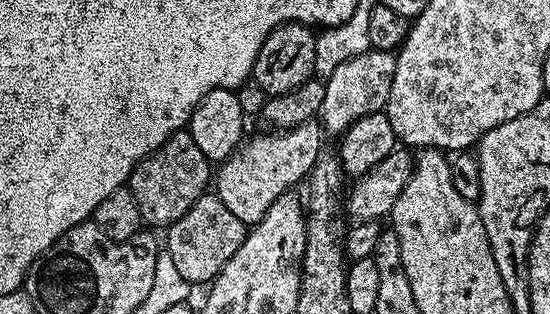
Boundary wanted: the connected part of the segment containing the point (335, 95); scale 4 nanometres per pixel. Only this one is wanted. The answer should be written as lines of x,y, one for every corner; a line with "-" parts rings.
369,48
363,55
355,55
355,59
347,59
347,63
343,63
336,71
331,71
329,77
324,78
325,94
319,120
326,134
343,135
356,121
363,119
363,115
384,110
387,99
391,95
396,62
396,52

